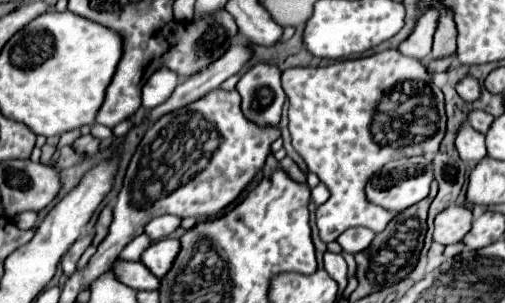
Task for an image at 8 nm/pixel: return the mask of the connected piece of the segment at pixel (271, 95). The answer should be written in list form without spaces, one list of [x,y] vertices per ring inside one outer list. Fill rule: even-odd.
[[[257,62],[247,70],[239,84],[243,114],[259,126],[277,126],[285,102],[281,74],[269,62]]]

